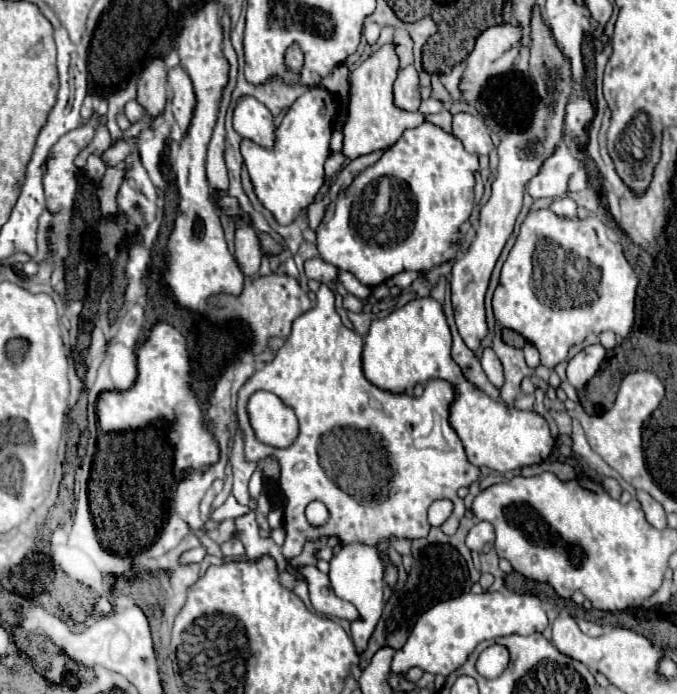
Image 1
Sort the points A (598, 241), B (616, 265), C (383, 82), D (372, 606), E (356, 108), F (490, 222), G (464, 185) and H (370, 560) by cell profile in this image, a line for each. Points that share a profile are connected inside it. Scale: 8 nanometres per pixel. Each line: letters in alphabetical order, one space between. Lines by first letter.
A B
C E
D H
F
G

